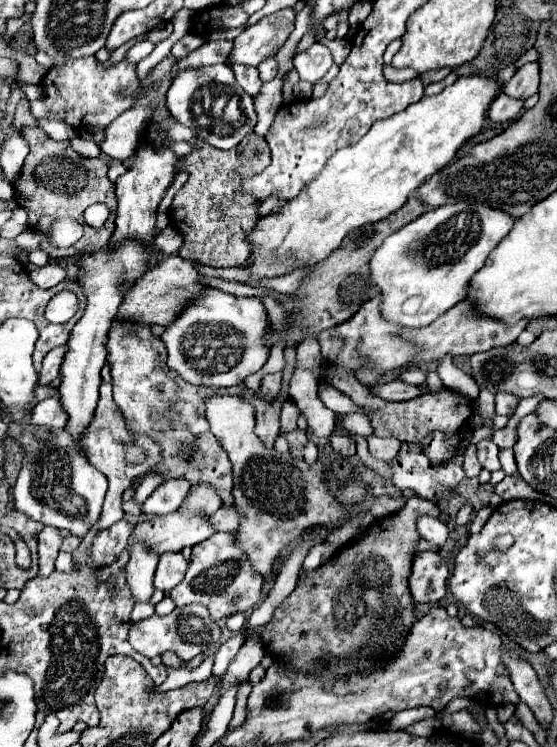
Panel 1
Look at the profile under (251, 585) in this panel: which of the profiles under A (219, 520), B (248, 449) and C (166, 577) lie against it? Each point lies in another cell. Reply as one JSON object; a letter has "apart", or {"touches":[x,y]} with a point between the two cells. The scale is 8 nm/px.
{"A":{"touches":[224,531]},"B":{"touches":[246,556]},"C":{"touches":[183,577]}}

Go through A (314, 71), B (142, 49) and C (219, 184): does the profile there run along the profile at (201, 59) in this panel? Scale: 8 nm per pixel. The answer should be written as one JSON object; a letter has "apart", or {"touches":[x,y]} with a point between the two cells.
{"A":"apart","B":"apart","C":"apart"}

